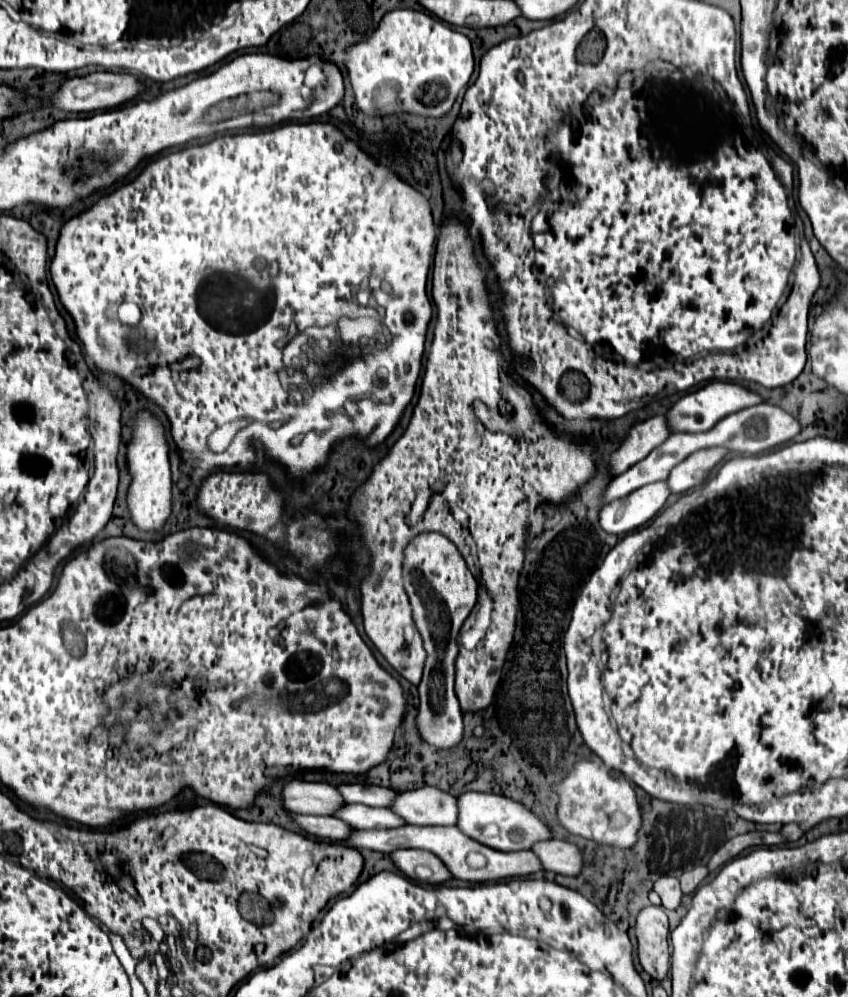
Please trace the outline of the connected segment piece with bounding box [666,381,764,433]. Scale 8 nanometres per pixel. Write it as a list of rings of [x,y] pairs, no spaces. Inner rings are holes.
[[[712,381],[704,387],[700,387],[698,391],[694,393],[688,393],[684,395],[670,411],[668,411],[668,425],[670,429],[676,433],[676,431],[688,431],[688,433],[700,433],[700,431],[708,431],[712,429],[720,419],[724,419],[726,415],[730,413],[736,413],[740,409],[746,409],[746,407],[752,407],[752,405],[758,405],[762,403],[764,399],[746,389],[746,387],[740,387],[736,383],[728,383],[728,381]]]

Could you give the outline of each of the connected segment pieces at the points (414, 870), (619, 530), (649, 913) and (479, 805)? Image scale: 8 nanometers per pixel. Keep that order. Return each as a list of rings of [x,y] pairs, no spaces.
[[[398,849],[392,853],[392,861],[400,867],[404,875],[414,881],[422,881],[428,885],[440,885],[452,879],[448,867],[430,851],[420,849]]]
[[[656,481],[640,487],[632,495],[624,499],[616,499],[616,503],[604,505],[600,513],[600,525],[604,531],[614,535],[626,535],[636,531],[644,523],[648,523],[666,503],[670,489],[666,481]]]
[[[646,907],[640,911],[636,921],[638,937],[638,959],[644,971],[662,981],[670,969],[670,928],[668,917],[662,907]]]
[[[464,793],[458,797],[458,827],[472,839],[498,851],[528,851],[534,843],[552,839],[552,831],[522,803],[492,793]]]

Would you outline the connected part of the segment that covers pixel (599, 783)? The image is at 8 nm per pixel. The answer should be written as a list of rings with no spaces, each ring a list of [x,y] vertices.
[[[580,761],[578,767],[574,767],[562,783],[554,785],[554,789],[560,797],[558,821],[570,833],[622,849],[632,847],[636,843],[636,833],[642,823],[636,795],[630,783],[618,775],[612,775],[608,767],[594,765],[590,761]]]

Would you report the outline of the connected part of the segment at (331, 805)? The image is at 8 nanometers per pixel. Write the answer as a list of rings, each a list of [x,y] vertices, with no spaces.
[[[290,781],[282,791],[282,803],[296,815],[334,815],[346,805],[336,785]]]

